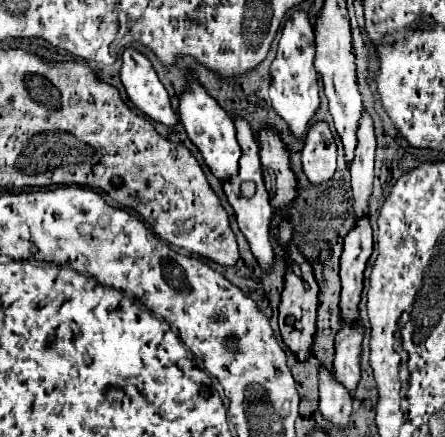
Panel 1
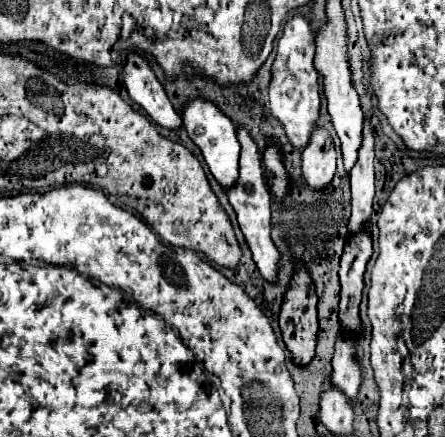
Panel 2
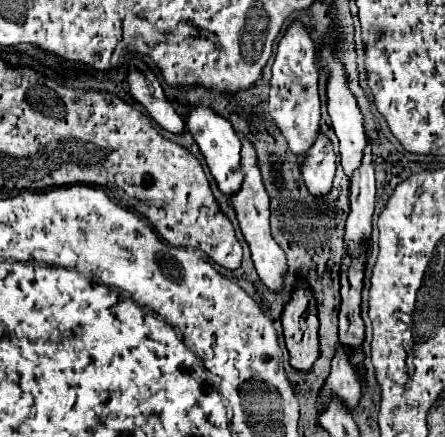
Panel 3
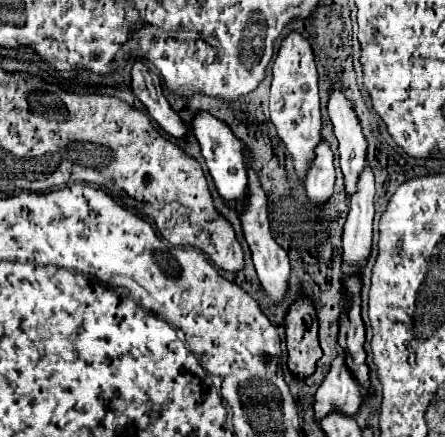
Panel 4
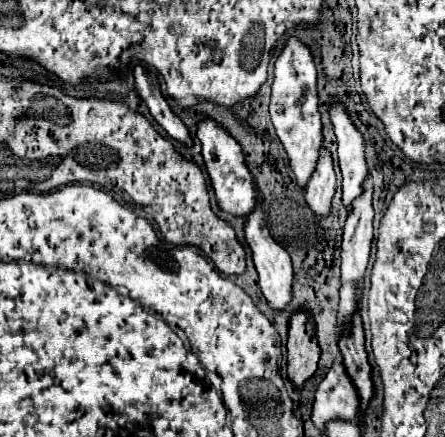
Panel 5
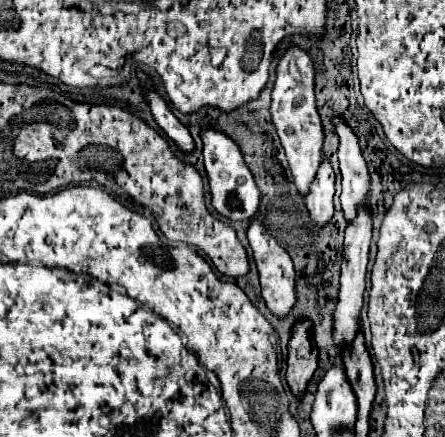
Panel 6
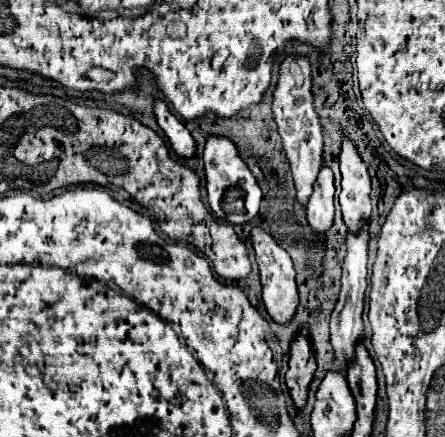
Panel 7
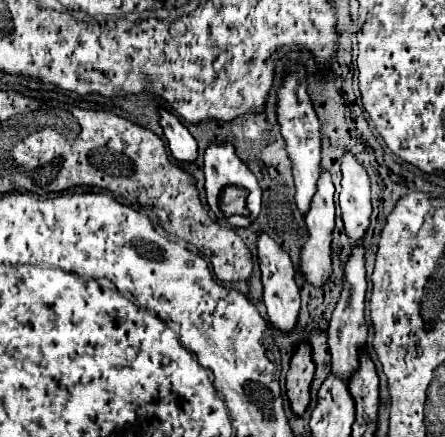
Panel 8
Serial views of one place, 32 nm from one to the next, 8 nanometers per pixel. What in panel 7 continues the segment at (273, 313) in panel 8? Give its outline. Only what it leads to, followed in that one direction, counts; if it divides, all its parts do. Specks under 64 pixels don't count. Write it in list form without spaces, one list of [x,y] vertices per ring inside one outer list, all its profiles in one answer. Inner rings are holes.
[[[254,228],[252,230],[252,244],[254,244],[254,250],[256,250],[256,262],[258,262],[258,268],[260,268],[260,280],[262,280],[262,300],[264,300],[264,306],[270,314],[270,318],[278,324],[288,324],[294,314],[296,314],[296,308],[298,308],[298,288],[296,288],[296,272],[294,272],[294,264],[288,256],[288,252],[284,248],[280,248],[274,238],[270,234],[266,234],[262,228]]]

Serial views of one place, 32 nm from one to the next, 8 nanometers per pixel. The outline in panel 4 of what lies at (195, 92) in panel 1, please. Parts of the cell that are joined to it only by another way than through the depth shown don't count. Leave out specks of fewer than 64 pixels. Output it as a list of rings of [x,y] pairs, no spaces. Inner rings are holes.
[[[198,112],[194,122],[192,122],[192,128],[194,128],[194,136],[200,142],[202,156],[206,160],[208,172],[210,172],[214,184],[216,184],[218,196],[222,198],[226,208],[240,212],[242,206],[248,206],[248,172],[246,172],[246,166],[244,166],[242,142],[232,134],[232,130],[224,122],[216,120],[208,112]]]

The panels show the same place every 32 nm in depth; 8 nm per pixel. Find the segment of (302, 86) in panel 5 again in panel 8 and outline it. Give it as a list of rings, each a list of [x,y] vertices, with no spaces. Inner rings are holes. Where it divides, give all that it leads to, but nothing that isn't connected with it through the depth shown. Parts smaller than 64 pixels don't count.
[[[286,78],[280,92],[278,92],[278,124],[280,132],[286,140],[288,156],[294,164],[294,182],[296,182],[296,206],[302,214],[308,212],[312,196],[316,194],[316,182],[320,178],[320,124],[316,118],[316,112],[310,104],[310,98],[306,94],[306,82],[304,80],[292,80]]]

